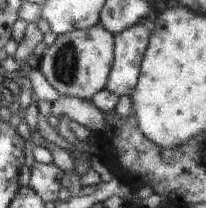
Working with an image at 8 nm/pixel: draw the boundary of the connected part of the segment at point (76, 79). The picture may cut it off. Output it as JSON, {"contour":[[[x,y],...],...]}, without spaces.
{"contour":[[[99,23],[94,28],[59,34],[43,53],[38,69],[58,94],[91,100],[91,97],[106,91],[113,64],[114,35]]]}

